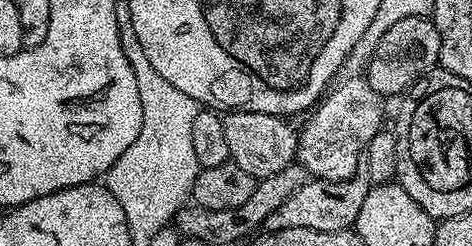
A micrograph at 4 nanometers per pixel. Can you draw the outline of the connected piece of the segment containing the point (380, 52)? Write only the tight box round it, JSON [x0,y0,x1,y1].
[366,17,440,97]

